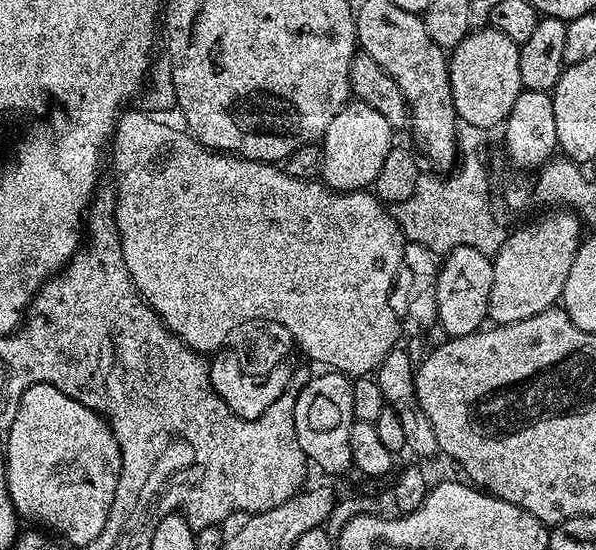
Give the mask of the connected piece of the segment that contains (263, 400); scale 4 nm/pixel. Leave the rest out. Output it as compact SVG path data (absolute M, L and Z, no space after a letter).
M258 320L244 325L230 346L221 348L211 357L208 377L222 402L230 406L235 416L243 420L257 420L262 413L277 407L289 391L292 352L294 341L286 326L272 320Z

